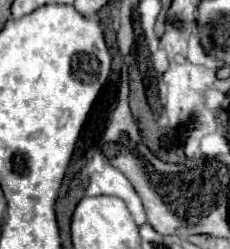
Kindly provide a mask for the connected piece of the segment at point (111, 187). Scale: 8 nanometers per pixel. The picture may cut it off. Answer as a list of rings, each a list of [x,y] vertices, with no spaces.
[[[106,164],[102,172],[96,172],[96,174],[90,176],[90,184],[86,188],[86,194],[88,196],[100,196],[100,194],[118,196],[118,198],[122,198],[126,202],[126,206],[132,212],[134,222],[138,226],[142,226],[146,222],[146,214],[144,214],[140,196],[136,194],[136,190],[128,182],[128,178],[110,164]]]

